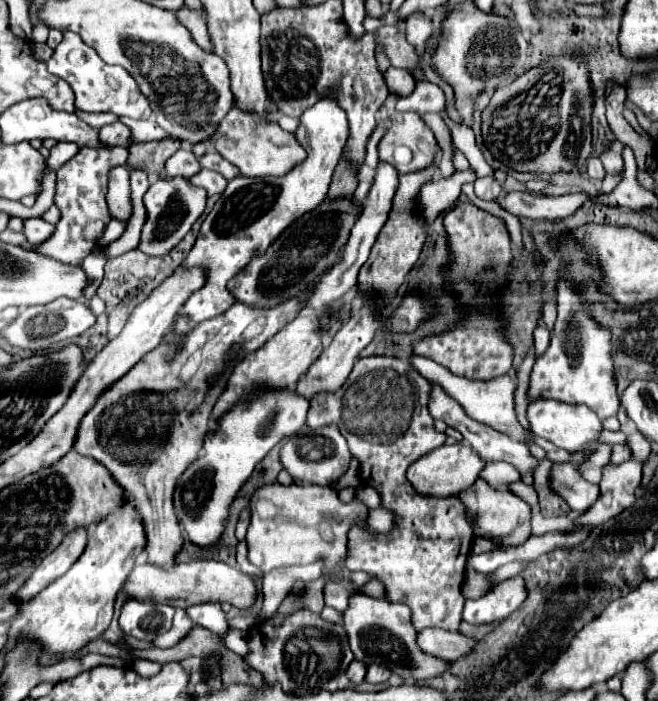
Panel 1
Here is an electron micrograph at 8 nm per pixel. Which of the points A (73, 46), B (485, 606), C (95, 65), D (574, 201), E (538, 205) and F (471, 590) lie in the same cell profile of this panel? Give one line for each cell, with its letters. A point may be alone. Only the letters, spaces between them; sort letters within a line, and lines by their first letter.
A C
B
D E
F

